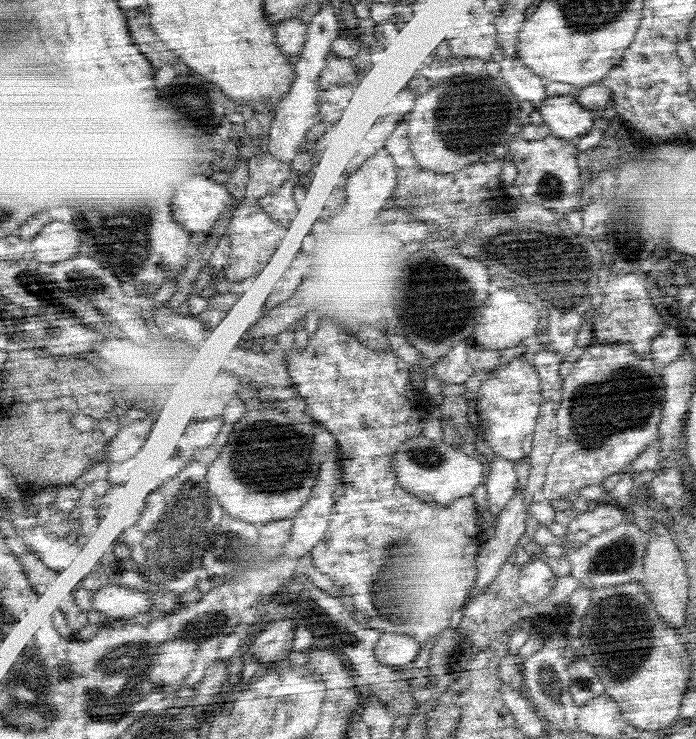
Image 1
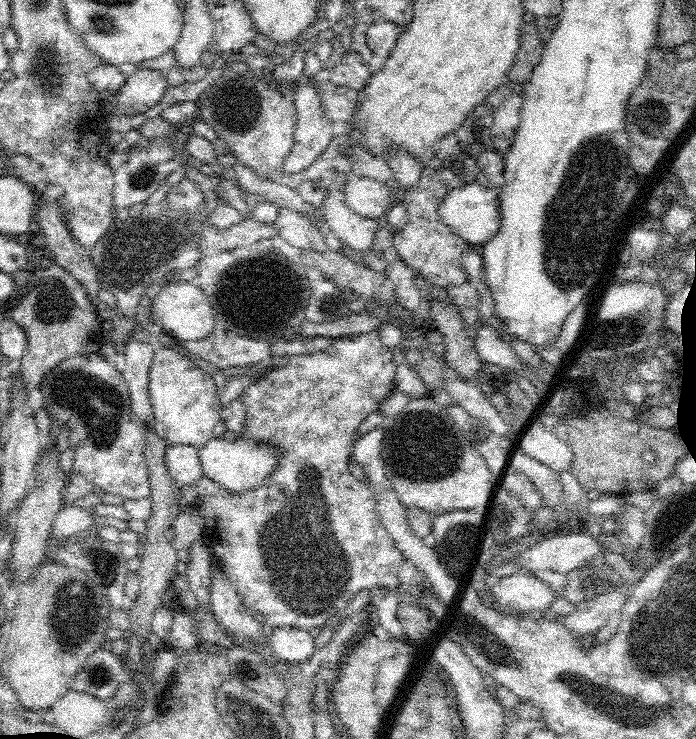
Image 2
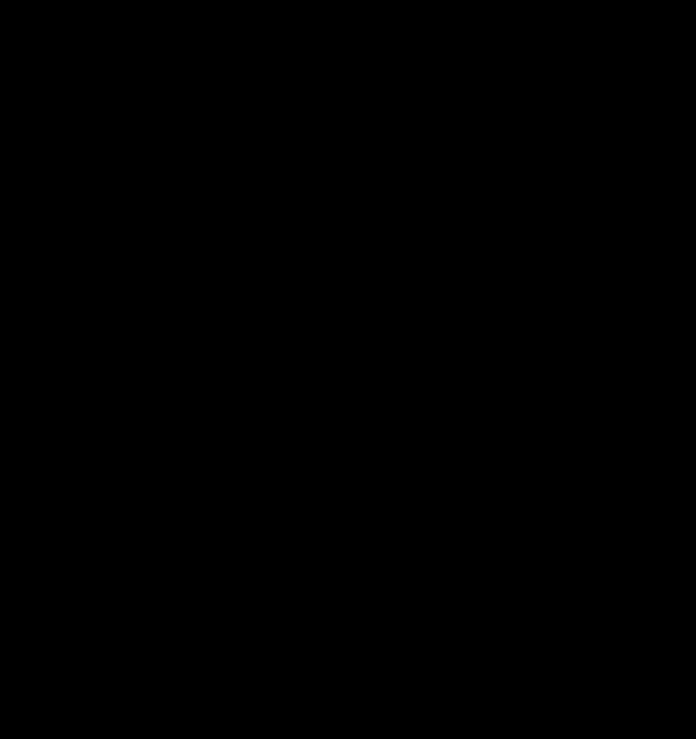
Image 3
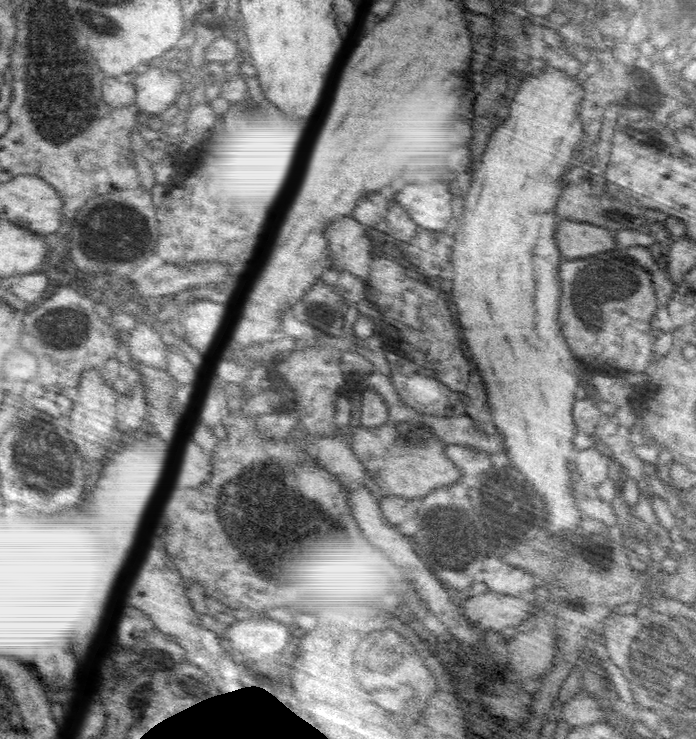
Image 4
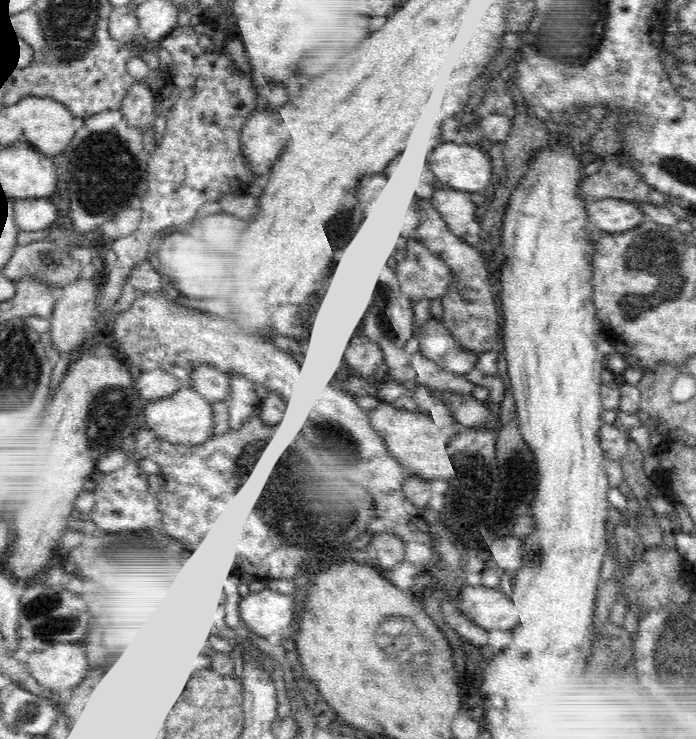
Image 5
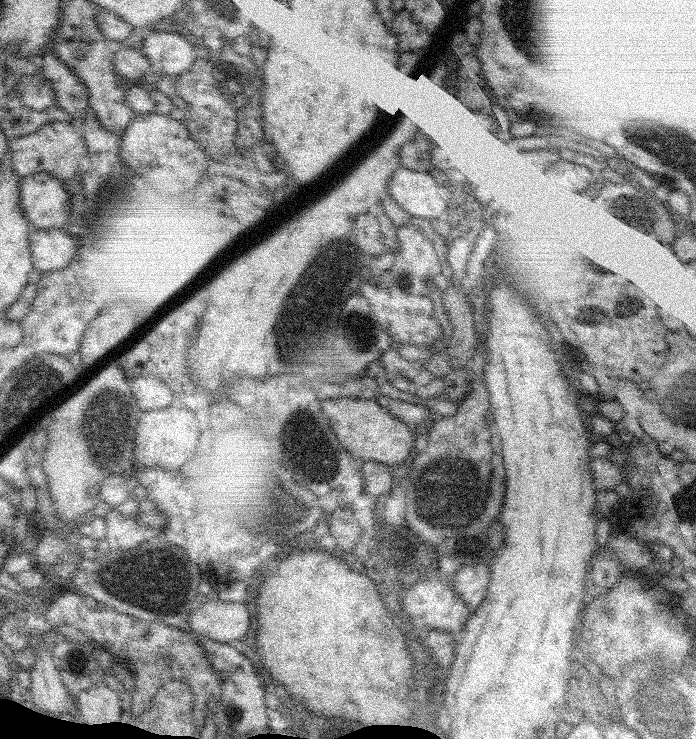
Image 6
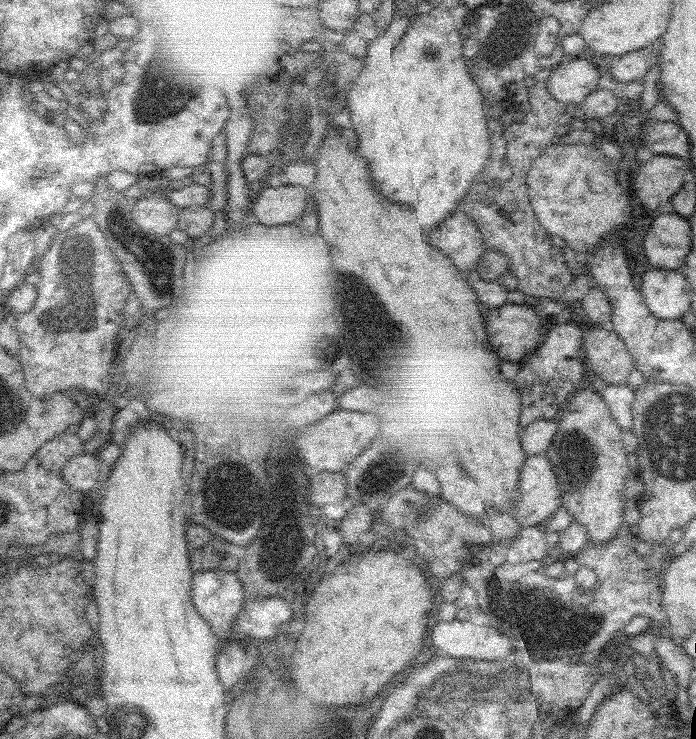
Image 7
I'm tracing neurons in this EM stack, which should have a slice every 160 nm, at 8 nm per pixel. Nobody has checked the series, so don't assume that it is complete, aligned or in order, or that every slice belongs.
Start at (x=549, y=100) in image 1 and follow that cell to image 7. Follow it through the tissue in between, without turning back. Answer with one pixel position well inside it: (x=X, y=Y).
(x=571, y=84)

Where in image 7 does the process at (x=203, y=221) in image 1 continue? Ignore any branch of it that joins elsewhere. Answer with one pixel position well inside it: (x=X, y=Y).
(x=283, y=206)

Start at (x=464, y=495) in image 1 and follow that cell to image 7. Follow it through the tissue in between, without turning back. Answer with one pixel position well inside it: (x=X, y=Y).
(x=540, y=496)

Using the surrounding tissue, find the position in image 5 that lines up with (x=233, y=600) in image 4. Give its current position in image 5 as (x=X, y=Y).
(x=259, y=573)

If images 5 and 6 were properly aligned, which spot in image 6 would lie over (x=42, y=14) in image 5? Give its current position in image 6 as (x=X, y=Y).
(x=47, y=49)

